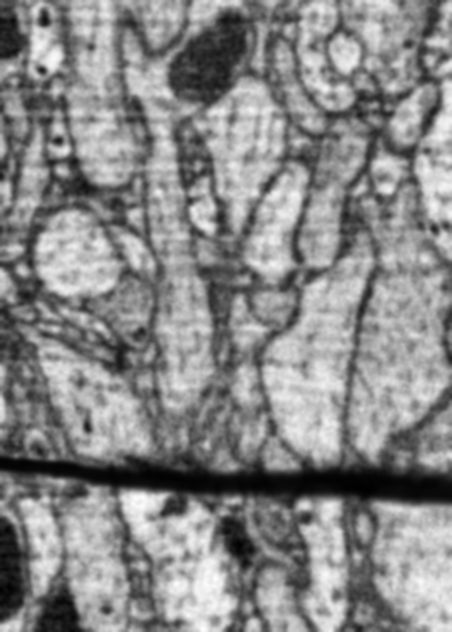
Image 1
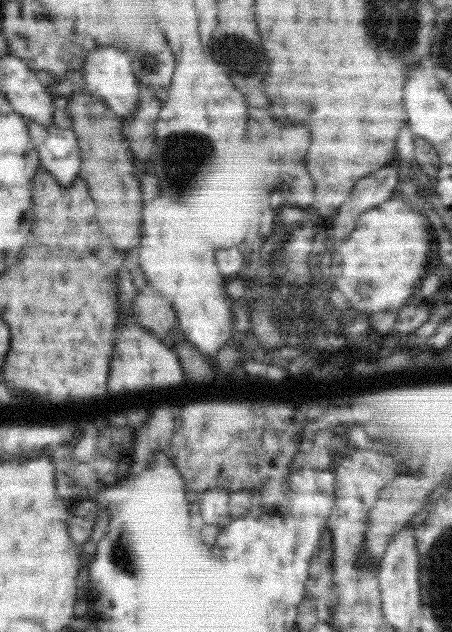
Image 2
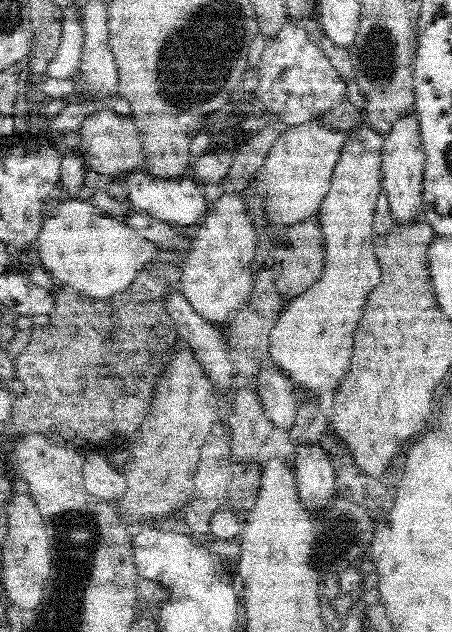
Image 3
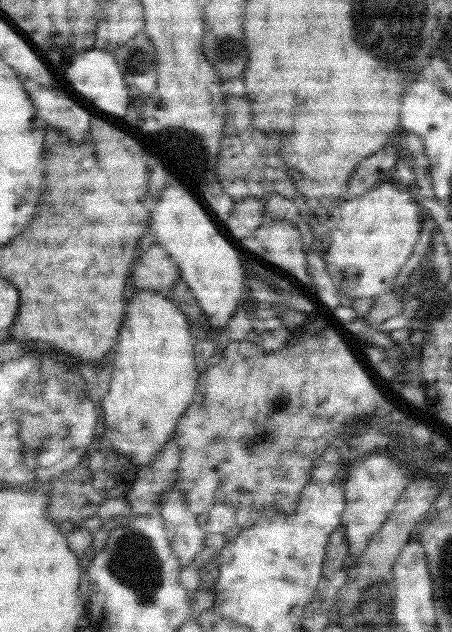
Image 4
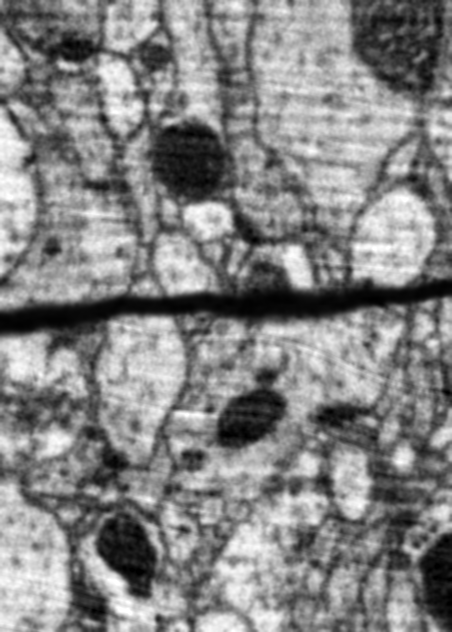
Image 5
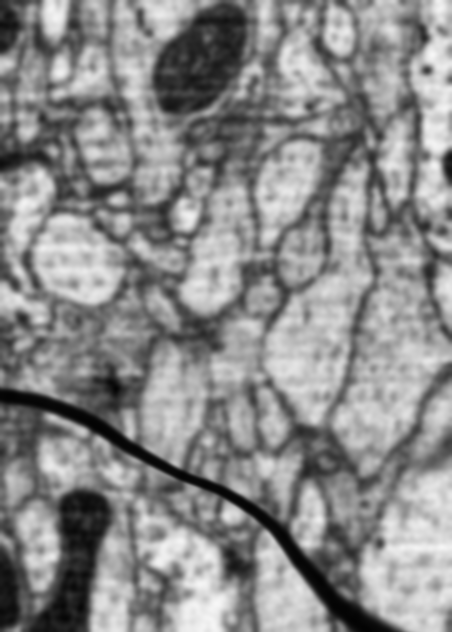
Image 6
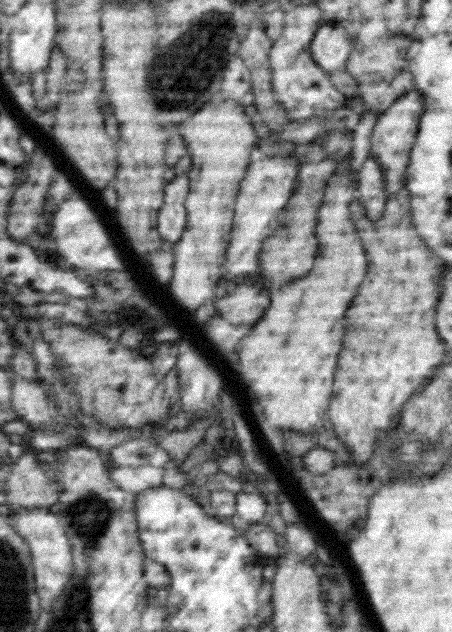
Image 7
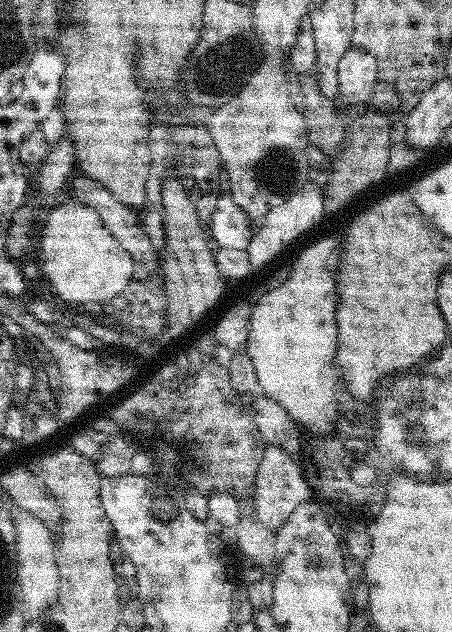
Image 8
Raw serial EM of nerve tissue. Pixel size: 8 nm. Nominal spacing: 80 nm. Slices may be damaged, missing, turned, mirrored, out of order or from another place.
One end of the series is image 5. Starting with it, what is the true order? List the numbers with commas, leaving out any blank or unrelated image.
5, 4, 2, 8, 1, 7, 6, 3

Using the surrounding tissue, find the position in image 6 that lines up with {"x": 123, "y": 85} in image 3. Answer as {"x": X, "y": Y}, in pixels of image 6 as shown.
{"x": 118, "y": 93}

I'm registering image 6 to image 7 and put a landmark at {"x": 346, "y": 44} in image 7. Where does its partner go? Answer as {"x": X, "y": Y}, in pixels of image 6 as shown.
{"x": 354, "y": 42}

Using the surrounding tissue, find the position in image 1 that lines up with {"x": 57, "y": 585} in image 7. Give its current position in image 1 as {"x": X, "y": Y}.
{"x": 44, "y": 566}

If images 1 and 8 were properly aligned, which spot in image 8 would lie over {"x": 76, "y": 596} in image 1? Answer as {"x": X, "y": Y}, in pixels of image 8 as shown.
{"x": 66, "y": 606}

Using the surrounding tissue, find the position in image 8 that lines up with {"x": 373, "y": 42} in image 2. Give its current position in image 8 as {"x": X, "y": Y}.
{"x": 86, "y": 42}

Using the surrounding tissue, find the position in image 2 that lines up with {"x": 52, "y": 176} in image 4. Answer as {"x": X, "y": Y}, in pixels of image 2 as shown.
{"x": 44, "y": 203}

